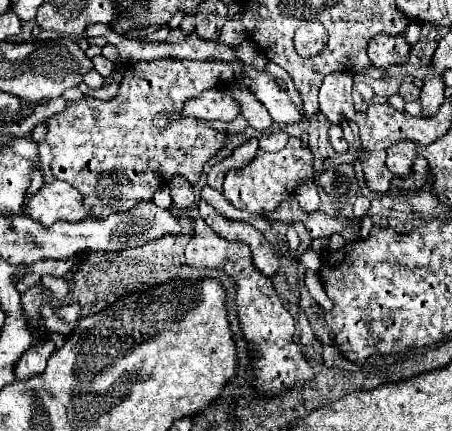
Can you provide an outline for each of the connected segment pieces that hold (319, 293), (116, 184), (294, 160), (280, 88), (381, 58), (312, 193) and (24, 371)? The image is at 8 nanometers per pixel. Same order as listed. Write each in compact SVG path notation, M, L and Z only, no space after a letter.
M308 269L305 275L305 285L316 303L325 311L333 308L333 303L326 295L317 273Z
M154 59L128 65L116 97L110 101L84 97L48 119L46 143L54 153L54 177L76 187L84 195L92 217L98 219L150 201L154 191L174 175L182 175L190 185L196 185L204 165L226 147L228 133L192 117L180 119L168 129L154 129L152 119L162 111L182 113L186 99L194 99L206 89L232 87L234 83L232 67L224 67L220 61Z
M290 139L288 145L284 147L284 151L278 151L278 153L260 151L250 165L246 165L240 171L230 171L226 175L224 197L236 209L244 209L248 213L268 215L270 211L278 209L280 203L286 201L294 193L300 179L312 179L314 177L312 161L314 161L312 151L308 151L300 139Z
M242 63L242 83L254 91L278 125L292 125L304 119L300 93L280 65L268 63L264 71L256 71Z
M374 35L368 45L368 57L372 67L386 69L392 65L404 65L410 55L410 45L400 37L392 35Z
M312 181L300 185L298 191L296 191L296 201L298 201L298 205L300 205L302 211L306 211L306 213L316 211L318 203L320 203L320 195L318 195L316 185Z
M40 341L36 345L32 345L22 357L20 361L16 363L14 367L14 373L16 373L16 379L22 381L22 379L28 379L32 375L40 375L46 367L46 361L48 357L52 355L52 351L56 349L56 345L52 341Z

